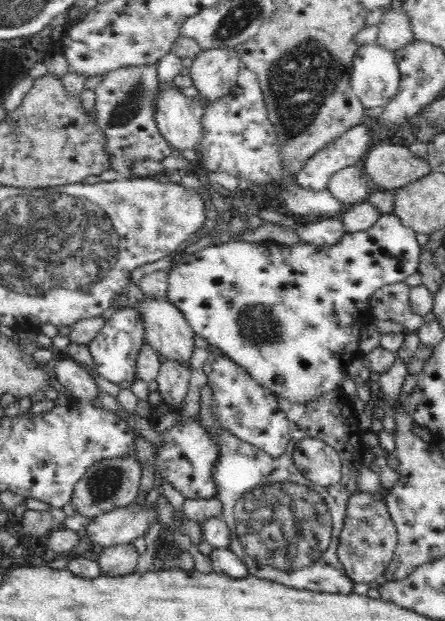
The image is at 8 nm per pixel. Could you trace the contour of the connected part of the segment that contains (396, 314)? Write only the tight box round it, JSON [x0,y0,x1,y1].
[368,281,426,331]

